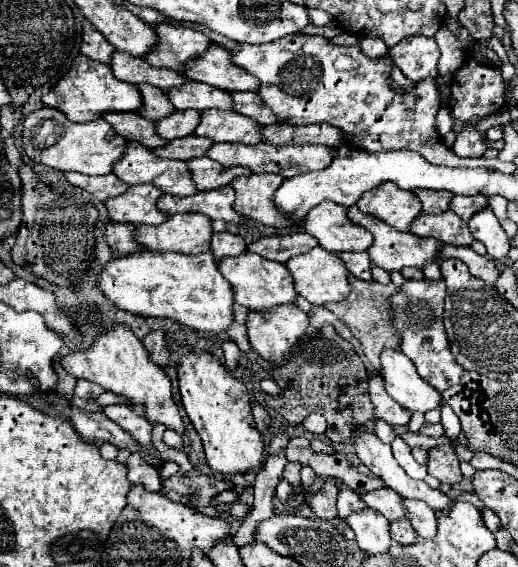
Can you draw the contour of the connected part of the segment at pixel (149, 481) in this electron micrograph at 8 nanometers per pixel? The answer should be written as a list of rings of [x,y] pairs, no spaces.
[[[130,453],[130,457],[126,459],[126,467],[128,467],[128,481],[130,483],[144,483],[144,487],[148,487],[148,491],[162,489],[156,467],[152,467],[150,463],[144,463],[140,453]]]

